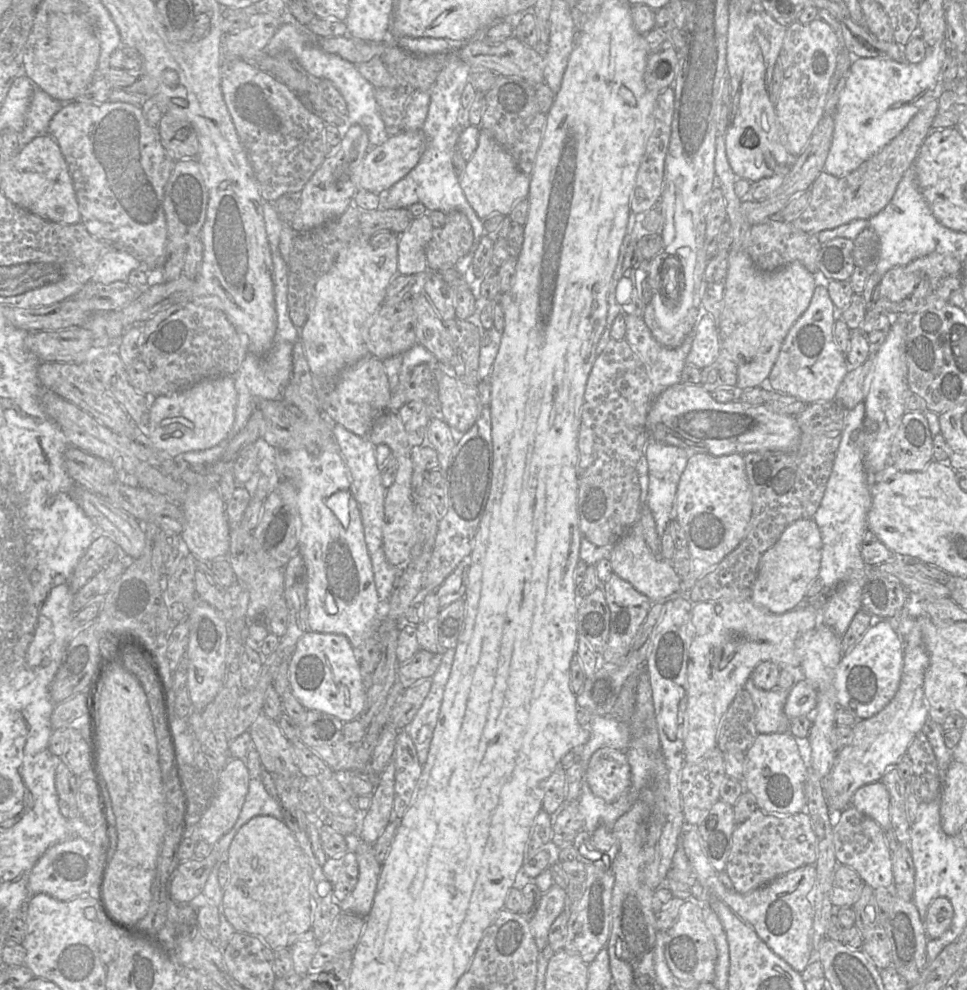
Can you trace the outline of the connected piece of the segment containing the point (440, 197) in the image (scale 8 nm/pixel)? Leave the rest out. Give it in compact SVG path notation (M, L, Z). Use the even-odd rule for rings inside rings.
M452 55L448 64L441 70L430 90L428 114L421 128L426 138L426 148L417 165L387 192L379 194L381 205L378 209L389 210L409 208L415 203L422 203L428 210L440 210L445 214L460 211L468 218L473 230L473 244L470 251L455 264L455 269L464 277L470 277L475 251L483 235L484 220L479 218L467 201L454 172L452 157L456 149L459 134L463 130L462 92L469 82L471 67L463 62L458 55Z

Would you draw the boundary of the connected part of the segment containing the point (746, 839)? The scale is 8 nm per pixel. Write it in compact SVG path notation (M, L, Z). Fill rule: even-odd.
M756 809L743 823L736 825L732 833L731 848L724 871L729 876L732 889L747 894L775 878L807 864L817 861L817 837L811 819L806 810L791 815L768 814Z

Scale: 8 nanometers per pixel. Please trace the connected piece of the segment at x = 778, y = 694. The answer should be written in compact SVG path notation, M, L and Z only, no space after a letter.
M750 677L744 687L755 705L755 723L758 733L789 732L790 719L784 712L789 690L776 687L772 690L757 688Z

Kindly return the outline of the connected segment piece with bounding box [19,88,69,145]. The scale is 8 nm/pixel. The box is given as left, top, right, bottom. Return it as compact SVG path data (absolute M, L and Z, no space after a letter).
M35 88L29 104L20 139L22 145L32 141L37 136L48 134L48 126L53 116L69 102L62 102L52 98L46 92Z

